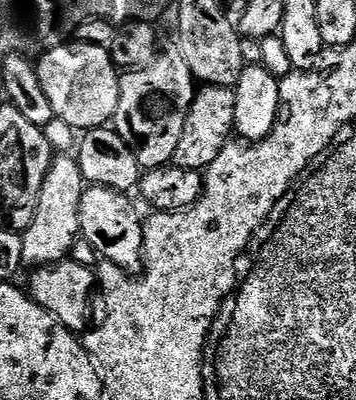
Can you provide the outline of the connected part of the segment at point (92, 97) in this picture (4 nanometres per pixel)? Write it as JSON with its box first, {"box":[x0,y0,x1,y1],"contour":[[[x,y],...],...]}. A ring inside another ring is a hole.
{"box":[36,43,119,130],"contour":[[[72,43],[50,47],[45,50],[50,52],[43,53],[41,60],[36,61],[43,94],[47,94],[51,102],[54,117],[69,123],[74,130],[104,128],[112,121],[119,106],[119,69],[113,65],[108,48]]]}

